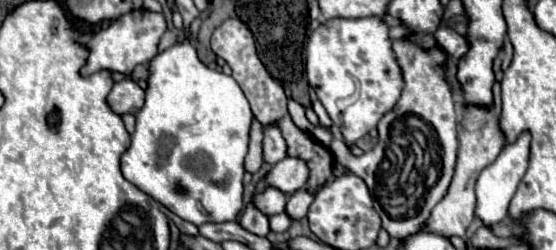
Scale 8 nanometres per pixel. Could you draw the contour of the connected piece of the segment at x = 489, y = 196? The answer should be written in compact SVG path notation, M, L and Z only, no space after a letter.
M523 133L515 143L503 147L503 151L495 159L495 163L491 163L487 169L481 171L481 175L477 179L477 187L475 187L475 193L477 193L475 215L479 219L483 219L485 225L497 223L503 217L507 217L509 201L511 201L519 181L523 179L523 175L527 171L527 161L529 161L529 133Z

